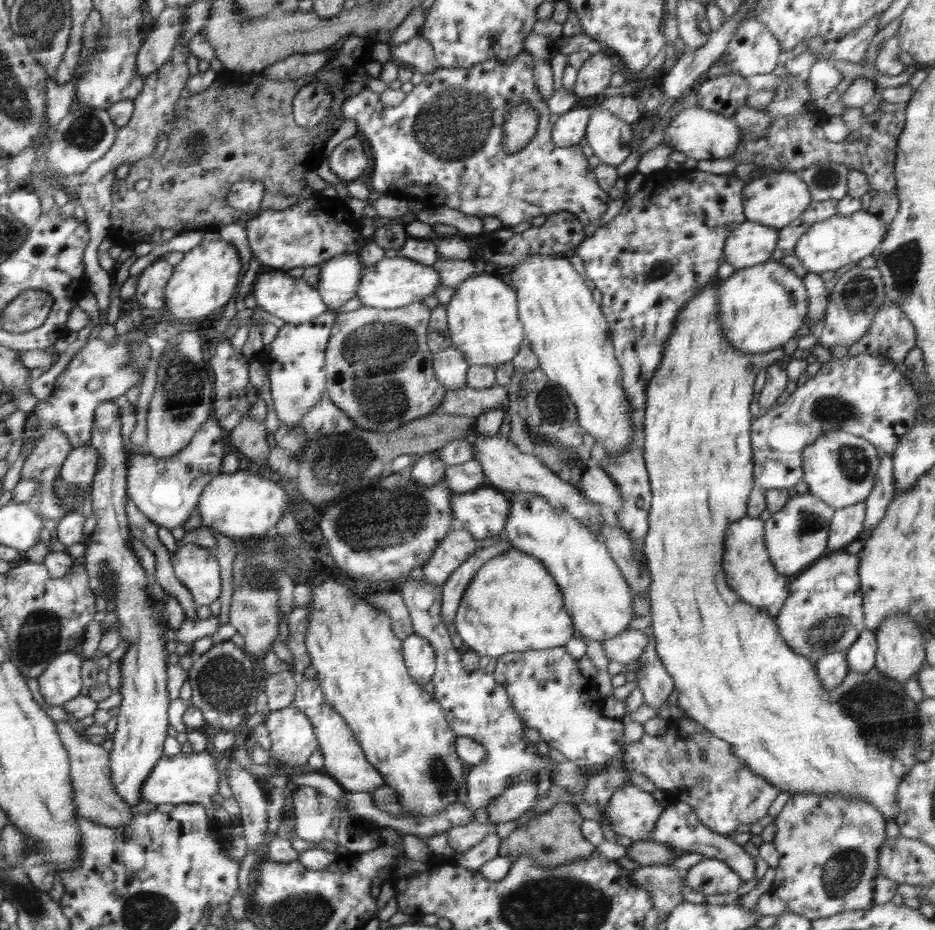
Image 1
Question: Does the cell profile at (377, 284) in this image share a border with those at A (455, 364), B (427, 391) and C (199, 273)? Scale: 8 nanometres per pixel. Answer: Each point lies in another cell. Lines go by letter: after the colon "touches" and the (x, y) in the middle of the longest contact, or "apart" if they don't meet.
A: apart
B: touches (393, 307)
C: apart

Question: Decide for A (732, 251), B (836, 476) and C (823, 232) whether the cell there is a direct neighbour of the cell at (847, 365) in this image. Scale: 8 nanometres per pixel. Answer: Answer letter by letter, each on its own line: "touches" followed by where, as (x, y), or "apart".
A: apart
B: touches (830, 430)
C: apart

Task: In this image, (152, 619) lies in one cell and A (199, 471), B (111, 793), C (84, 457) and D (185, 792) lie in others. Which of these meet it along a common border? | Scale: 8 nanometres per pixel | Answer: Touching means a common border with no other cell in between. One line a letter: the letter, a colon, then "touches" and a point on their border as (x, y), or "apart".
A: touches (127, 482)
B: touches (115, 785)
C: touches (97, 464)
D: touches (148, 778)

